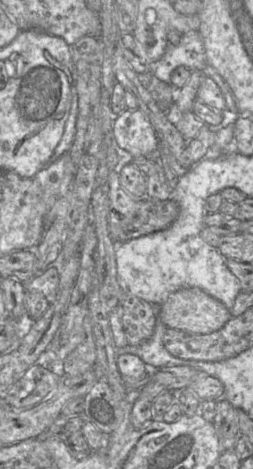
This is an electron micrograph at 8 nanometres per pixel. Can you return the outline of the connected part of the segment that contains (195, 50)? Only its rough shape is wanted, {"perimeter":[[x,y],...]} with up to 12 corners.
{"perimeter":[[199,31],[182,34],[151,63],[156,79],[170,84],[179,66],[214,80],[226,108],[237,112],[230,87],[207,62]]}

